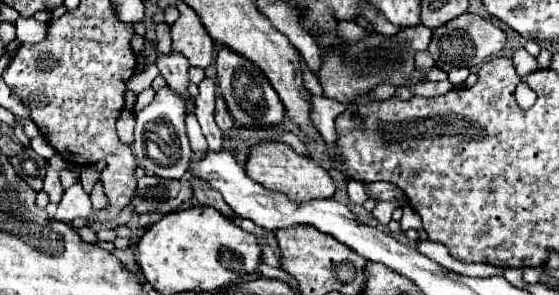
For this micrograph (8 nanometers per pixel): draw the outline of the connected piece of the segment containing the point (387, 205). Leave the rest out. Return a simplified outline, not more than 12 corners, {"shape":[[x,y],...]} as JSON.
{"shape":[[378,201],[372,215],[388,225],[400,201]]}

